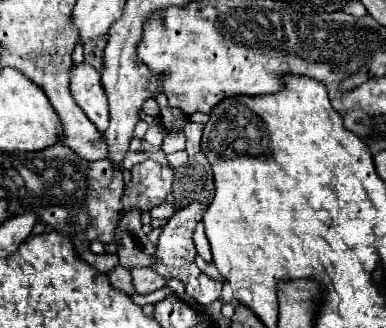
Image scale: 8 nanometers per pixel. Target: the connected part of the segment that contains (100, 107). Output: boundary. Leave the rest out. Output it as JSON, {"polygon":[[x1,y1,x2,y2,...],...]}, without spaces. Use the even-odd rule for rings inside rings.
{"polygon":[[87,63,73,65,71,69,71,95,75,103,83,109,89,121,105,133,109,125,109,107,107,95,101,85,101,75]]}

